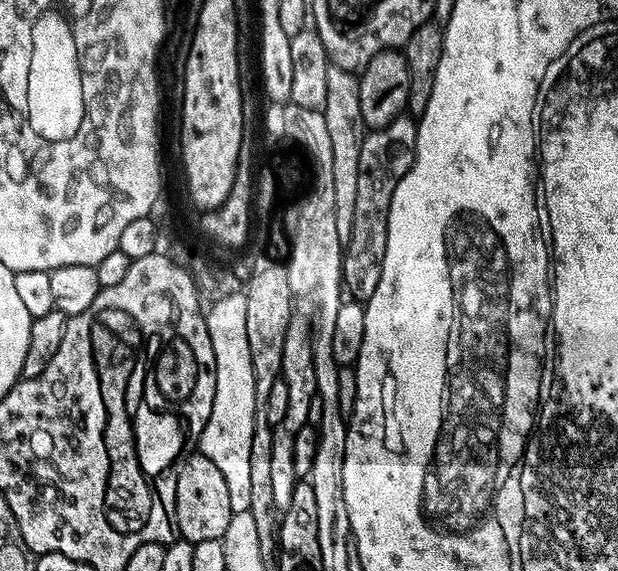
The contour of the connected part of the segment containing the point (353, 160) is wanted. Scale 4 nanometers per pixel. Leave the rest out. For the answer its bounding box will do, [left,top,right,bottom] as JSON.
[322,67,366,208]

